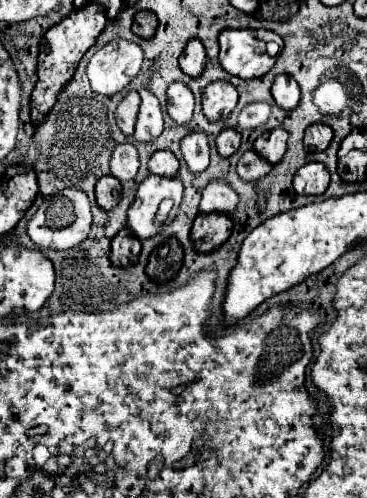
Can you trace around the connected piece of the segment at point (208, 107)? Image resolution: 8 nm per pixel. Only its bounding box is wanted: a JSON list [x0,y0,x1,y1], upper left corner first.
[202,81,238,121]

